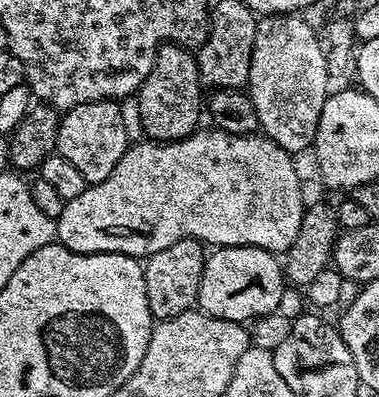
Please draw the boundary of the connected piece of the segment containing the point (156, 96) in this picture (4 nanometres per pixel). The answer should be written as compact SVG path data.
M165 43L156 50L156 60L146 77L146 81L140 86L138 92L138 106L142 117L142 129L149 140L158 143L173 143L193 134L201 126L202 119L202 84L200 71L196 68L195 54L189 48L180 46L179 43Z

